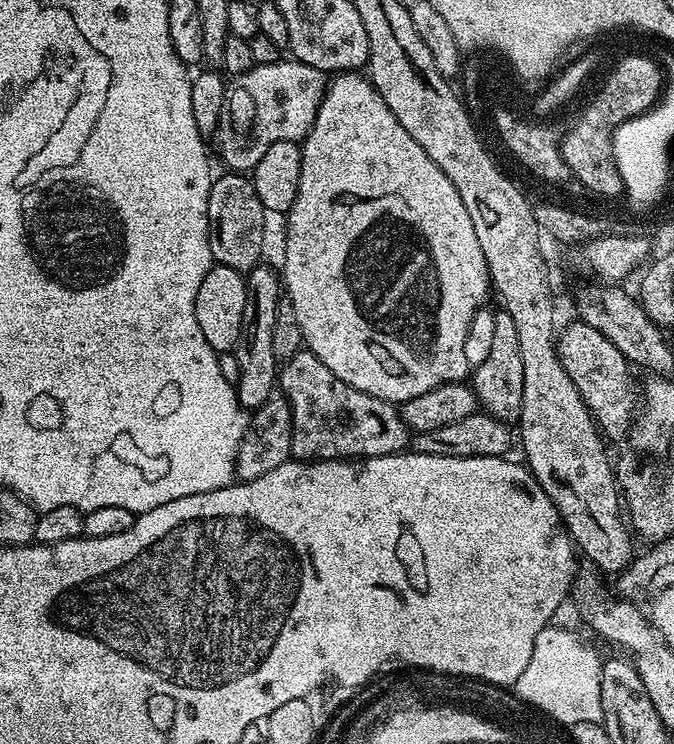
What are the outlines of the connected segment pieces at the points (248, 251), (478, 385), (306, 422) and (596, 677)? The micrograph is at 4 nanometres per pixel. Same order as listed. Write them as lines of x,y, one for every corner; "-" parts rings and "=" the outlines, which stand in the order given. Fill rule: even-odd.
229,171
228,176
217,175
212,181
210,198
208,199
208,241
215,263
225,264
241,274
247,274
261,263
260,255
264,252
264,216
266,209
254,190
251,179
247,175
=
503,310
497,311
496,321
492,324
492,337
488,340
488,353
480,360
480,365
470,372
470,387
476,393
476,403
489,416
505,422
516,422
522,410
522,350
518,347
518,330
514,327
514,318
=
301,350
279,369
278,388
290,406
292,415
292,456
301,462
314,460
352,460
370,456
391,456
409,447
410,429
404,425
400,409
382,398
354,390
338,378
313,352
=
543,628
534,638
534,650
530,650
530,662
516,680
514,692
529,707
535,708
549,721
571,726
578,722
601,723
602,670
604,660
588,644
583,644
572,632
564,628

